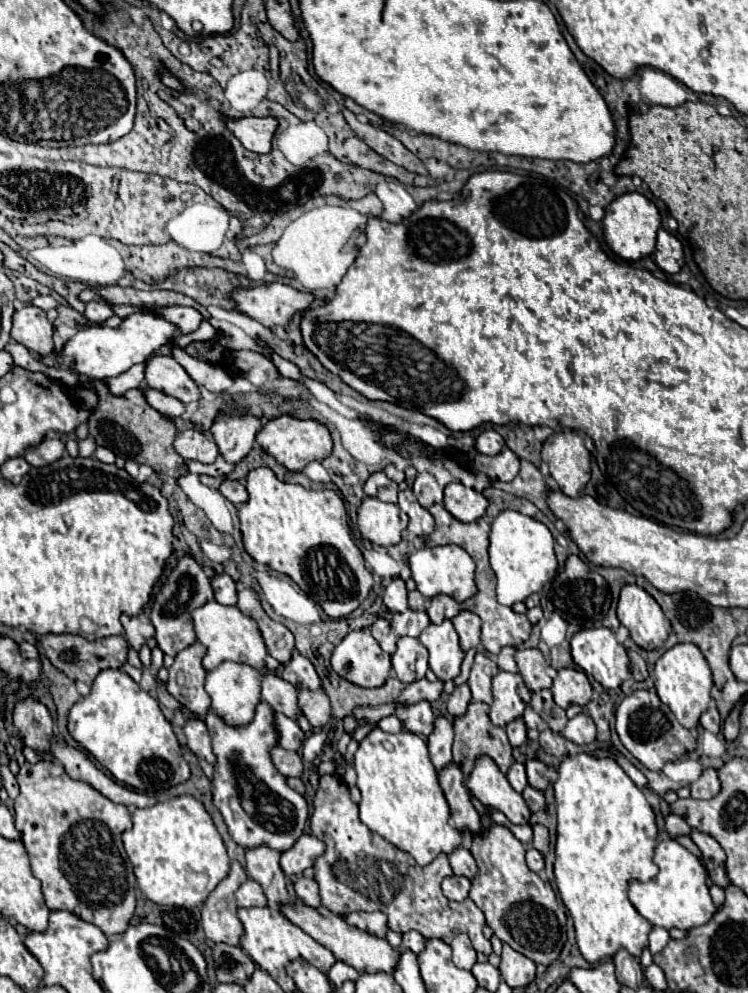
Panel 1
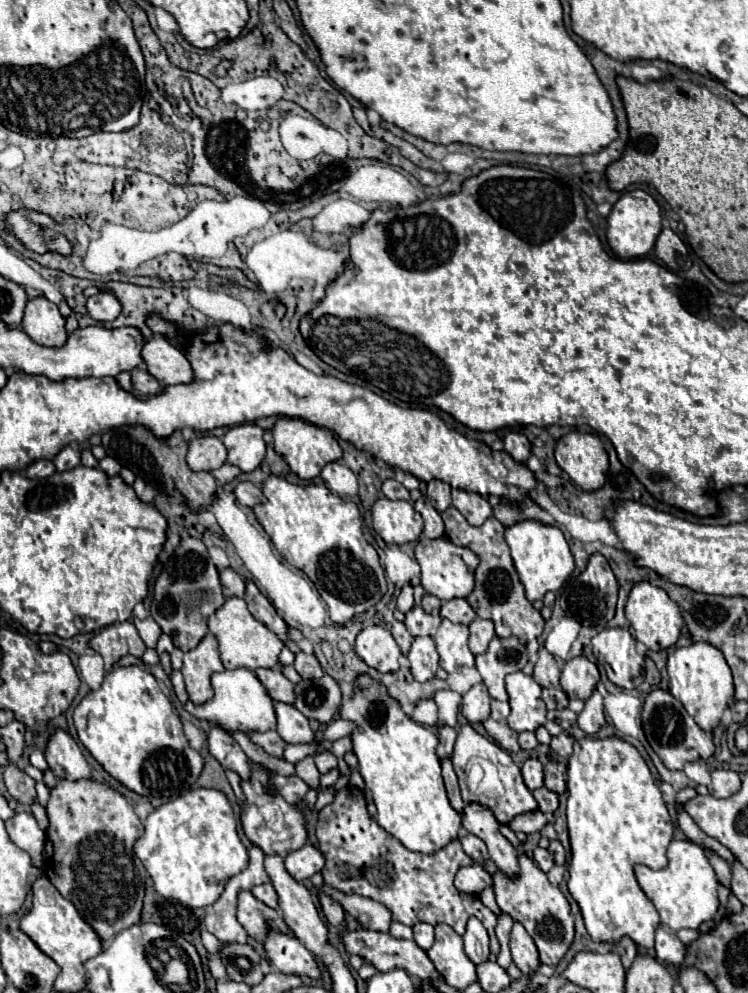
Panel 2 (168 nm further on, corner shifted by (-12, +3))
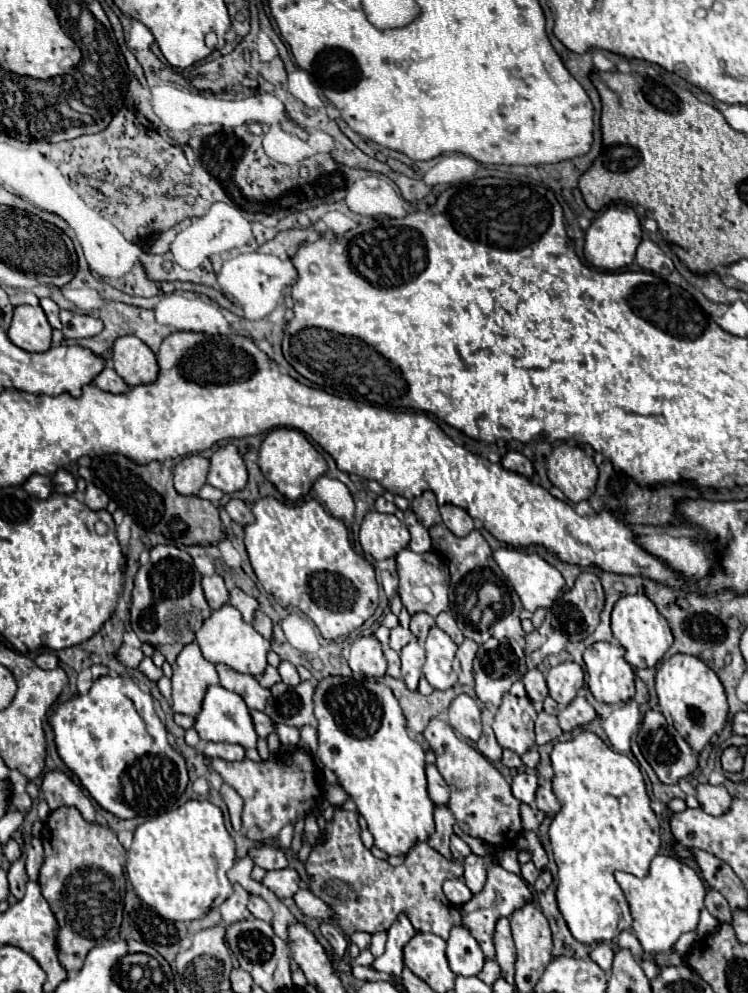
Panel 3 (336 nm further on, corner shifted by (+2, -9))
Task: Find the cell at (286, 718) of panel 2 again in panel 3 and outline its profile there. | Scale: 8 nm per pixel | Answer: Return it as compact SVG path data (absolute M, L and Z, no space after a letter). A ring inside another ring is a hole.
M252 710L250 712L252 714L252 720L254 720L254 728L256 728L256 732L258 732L258 736L260 738L268 738L274 730L276 730L276 724L264 714L264 712L258 712L258 710Z

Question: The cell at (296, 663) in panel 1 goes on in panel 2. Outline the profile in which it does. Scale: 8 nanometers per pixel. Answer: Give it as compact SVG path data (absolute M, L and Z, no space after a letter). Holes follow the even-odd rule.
M298 652L296 654L296 660L294 660L294 668L296 672L308 680L308 678L320 678L324 672L322 672L322 666L320 662L316 660L314 654L304 654L304 652Z

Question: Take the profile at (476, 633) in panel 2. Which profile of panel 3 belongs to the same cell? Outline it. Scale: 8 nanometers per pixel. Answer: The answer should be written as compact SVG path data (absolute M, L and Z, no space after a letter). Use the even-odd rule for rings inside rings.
M466 638L466 640L460 644L458 652L456 652L454 670L456 670L458 680L460 680L462 684L468 684L468 686L474 684L474 678L472 678L472 660L474 660L478 648L480 648L480 646L478 646L474 640Z

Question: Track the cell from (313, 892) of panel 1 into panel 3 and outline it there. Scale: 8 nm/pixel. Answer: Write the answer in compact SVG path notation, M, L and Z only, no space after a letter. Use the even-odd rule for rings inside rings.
M320 922L320 932L322 932L322 936L330 942L330 946L334 948L334 952L336 952L338 956L344 956L344 954L346 954L348 938L346 938L346 934L344 934L342 930L338 930L338 928L332 926L332 924Z

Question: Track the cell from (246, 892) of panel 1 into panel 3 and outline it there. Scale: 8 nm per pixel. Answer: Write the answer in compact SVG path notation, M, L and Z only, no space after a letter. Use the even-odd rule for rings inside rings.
M250 896L250 900L248 900L248 910L252 912L254 918L264 920L264 922L272 922L272 910L270 910L270 906L268 906L262 898Z

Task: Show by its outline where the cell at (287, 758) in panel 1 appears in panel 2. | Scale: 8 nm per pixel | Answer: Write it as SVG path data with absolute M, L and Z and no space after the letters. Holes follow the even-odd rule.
M250 732L250 740L254 744L258 744L260 748L264 748L266 754L282 758L282 752L284 752L286 742L276 732Z

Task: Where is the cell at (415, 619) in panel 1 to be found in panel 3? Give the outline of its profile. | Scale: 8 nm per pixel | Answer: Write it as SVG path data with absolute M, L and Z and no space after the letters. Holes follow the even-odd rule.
M402 626L392 628L392 636L390 636L390 648L392 650L400 652L410 640L412 640L412 632L408 628L402 628Z

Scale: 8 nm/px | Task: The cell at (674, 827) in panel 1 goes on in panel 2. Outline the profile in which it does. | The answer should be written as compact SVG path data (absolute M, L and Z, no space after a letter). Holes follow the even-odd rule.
M706 850L706 856L710 858L710 864L712 864L712 868L716 870L716 876L718 876L718 882L722 884L722 886L726 886L726 888L730 888L730 880L732 880L732 870L730 870L730 866L722 860L722 858L718 858L712 850Z

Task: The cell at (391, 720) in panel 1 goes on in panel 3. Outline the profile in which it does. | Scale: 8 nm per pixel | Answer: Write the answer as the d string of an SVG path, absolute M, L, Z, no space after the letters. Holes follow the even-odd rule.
M434 718L424 730L424 738L436 754L436 768L450 788L448 808L452 810L456 824L470 836L476 836L488 844L510 844L520 832L520 802L514 800L506 778L486 760L474 746L460 740L448 722Z

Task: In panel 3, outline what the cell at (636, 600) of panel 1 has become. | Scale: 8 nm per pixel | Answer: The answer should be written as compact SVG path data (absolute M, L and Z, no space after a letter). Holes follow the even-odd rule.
M642 594L622 596L612 610L612 632L614 638L624 646L626 662L632 668L652 668L664 656L672 644L672 632L666 618L656 610L656 606Z

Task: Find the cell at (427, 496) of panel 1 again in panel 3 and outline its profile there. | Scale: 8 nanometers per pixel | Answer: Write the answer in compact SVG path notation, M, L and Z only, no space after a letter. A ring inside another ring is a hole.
M424 492L420 498L414 498L412 512L418 516L418 520L422 520L422 524L426 524L426 528L442 522L442 518L438 516L436 496L432 492Z

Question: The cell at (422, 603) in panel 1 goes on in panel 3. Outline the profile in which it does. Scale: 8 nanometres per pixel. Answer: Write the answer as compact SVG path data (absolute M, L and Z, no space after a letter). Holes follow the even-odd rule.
M424 612L414 614L410 620L410 630L416 638L426 638L426 634L432 626L434 626L434 618L430 614L424 614Z

